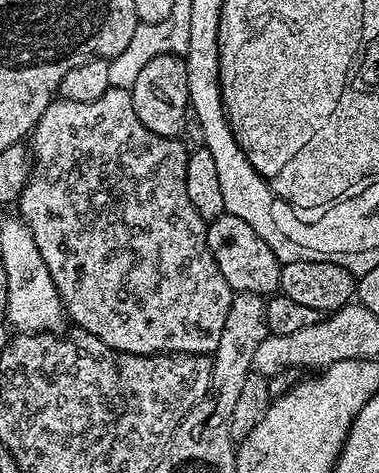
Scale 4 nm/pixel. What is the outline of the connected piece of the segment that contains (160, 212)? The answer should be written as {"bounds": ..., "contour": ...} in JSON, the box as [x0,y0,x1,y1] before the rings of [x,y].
{"bounds":[19,88,231,354],"contour":[[[111,88],[99,96],[99,100],[67,100],[58,97],[49,103],[43,116],[37,121],[31,135],[31,153],[33,155],[33,171],[29,173],[27,184],[19,199],[20,217],[35,240],[35,248],[39,248],[39,256],[43,256],[43,264],[47,264],[47,272],[51,272],[51,280],[61,297],[68,321],[74,327],[85,330],[91,336],[99,336],[103,344],[128,354],[208,354],[219,344],[219,336],[223,336],[223,320],[227,320],[227,308],[231,291],[227,280],[223,280],[223,272],[219,272],[219,264],[211,256],[211,248],[207,244],[207,223],[187,196],[187,160],[189,151],[185,149],[180,137],[164,138],[151,128],[147,128],[135,116],[133,96],[129,90]]]}

